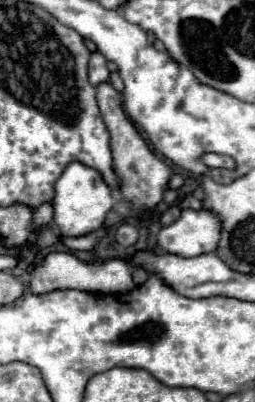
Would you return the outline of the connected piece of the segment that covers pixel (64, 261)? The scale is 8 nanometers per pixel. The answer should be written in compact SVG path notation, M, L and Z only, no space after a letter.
M50 253L38 269L30 273L30 291L34 295L44 295L60 289L80 289L90 293L123 294L132 291L136 285L132 281L132 267L122 259L98 259L94 263L84 263L70 253Z

